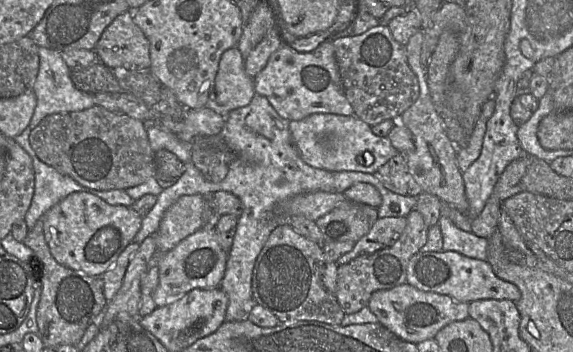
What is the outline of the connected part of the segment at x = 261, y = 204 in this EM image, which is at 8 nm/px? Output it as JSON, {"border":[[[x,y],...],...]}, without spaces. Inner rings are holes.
{"border":[[[259,93],[254,94],[251,102],[247,106],[237,108],[229,112],[225,117],[225,125],[221,132],[221,137],[233,151],[234,159],[229,163],[229,172],[225,179],[219,183],[213,183],[211,180],[206,179],[191,162],[185,163],[184,173],[179,177],[179,179],[177,179],[174,185],[164,189],[157,196],[156,204],[150,210],[150,212],[142,218],[142,226],[134,238],[134,241],[140,244],[148,236],[154,235],[159,228],[160,222],[165,212],[182,196],[197,194],[204,196],[206,194],[219,191],[230,192],[237,196],[243,205],[243,212],[238,218],[238,224],[236,227],[233,243],[228,252],[225,273],[220,284],[220,288],[228,297],[228,305],[225,314],[226,321],[233,322],[247,319],[247,314],[251,306],[254,304],[252,297],[252,276],[254,266],[269,235],[276,227],[281,225],[279,224],[277,218],[274,216],[274,209],[279,203],[299,194],[316,191],[343,193],[352,185],[362,182],[373,185],[381,196],[381,204],[377,208],[379,218],[407,217],[407,215],[416,207],[417,197],[403,196],[391,192],[385,188],[373,174],[354,171],[333,172],[317,169],[306,164],[300,157],[300,154],[293,142],[289,130],[289,122],[289,120],[282,118],[271,106],[269,101]],[[392,205],[397,205],[398,210],[392,210]]]}

